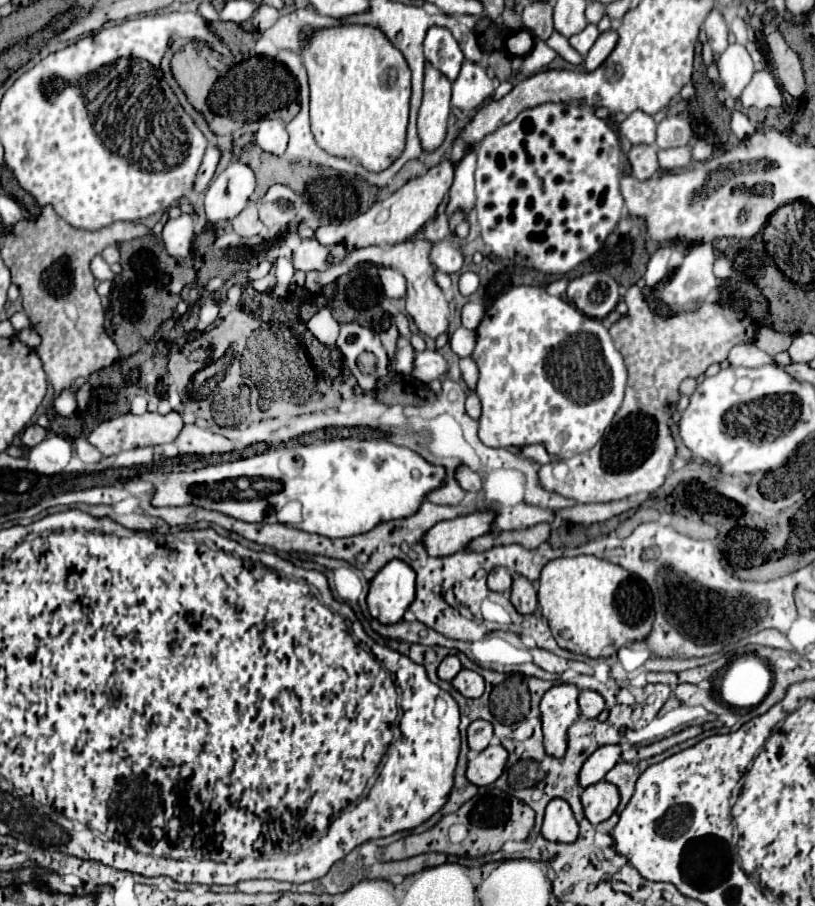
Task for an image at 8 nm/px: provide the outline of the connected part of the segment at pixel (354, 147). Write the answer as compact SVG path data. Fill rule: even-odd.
M339 24L329 28L315 28L303 44L301 56L309 74L311 132L317 144L333 156L357 160L371 172L381 172L391 166L405 148L405 130L409 120L411 70L403 54L377 26Z

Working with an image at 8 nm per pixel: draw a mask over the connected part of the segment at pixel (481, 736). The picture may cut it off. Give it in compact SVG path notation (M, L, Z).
M475 720L473 724L469 724L469 728L467 728L469 750L481 752L491 744L491 740L493 740L493 726L489 726L489 722Z

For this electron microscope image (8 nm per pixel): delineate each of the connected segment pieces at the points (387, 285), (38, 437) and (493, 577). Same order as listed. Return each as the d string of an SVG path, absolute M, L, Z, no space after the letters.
M379 268L383 292L387 298L405 298L407 296L407 282L405 276L393 268Z
M29 424L29 426L25 428L25 432L21 434L21 442L23 442L23 446L29 450L29 448L37 446L41 440L45 440L47 434L49 434L47 428L43 428L43 426L39 426L39 424Z
M497 568L497 570L491 570L489 572L489 578L487 578L487 586L489 590L493 592L509 592L511 586L513 586L513 576L507 568Z

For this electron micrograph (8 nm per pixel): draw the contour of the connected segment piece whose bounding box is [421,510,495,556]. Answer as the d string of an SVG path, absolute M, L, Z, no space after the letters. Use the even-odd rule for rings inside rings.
M485 510L485 512L475 512L469 516L459 516L453 520L437 522L433 528L429 528L423 534L421 544L425 546L429 556L455 554L463 550L473 538L489 532L493 516L495 514L491 510Z

